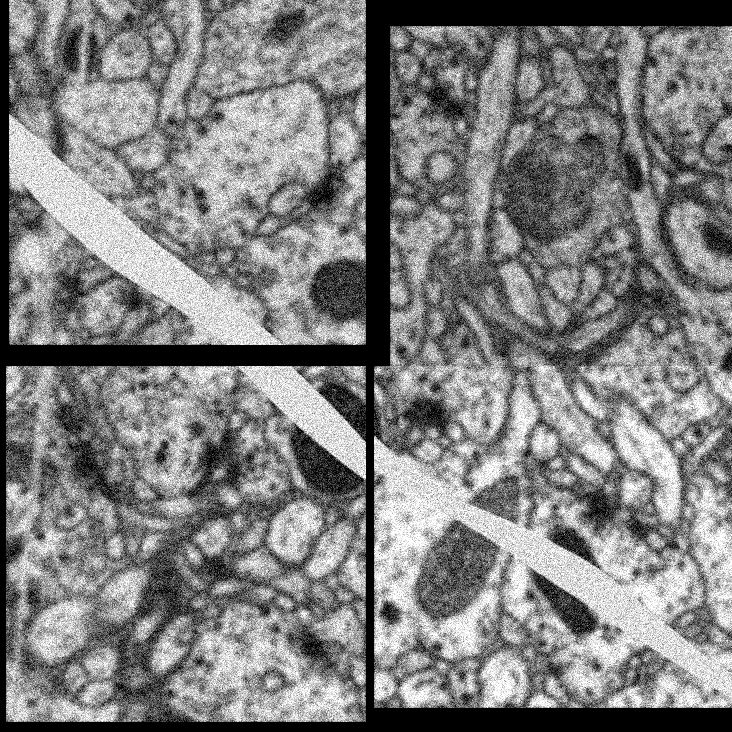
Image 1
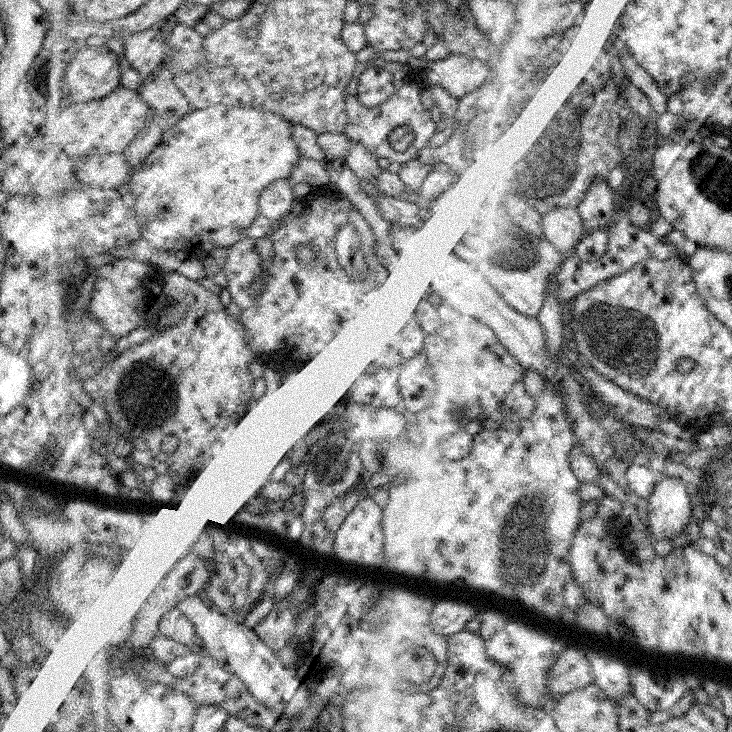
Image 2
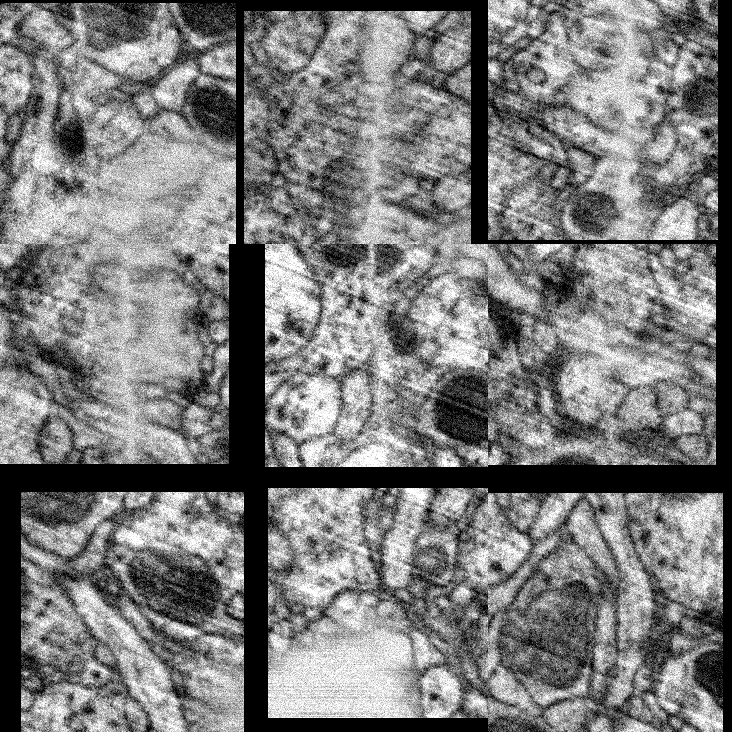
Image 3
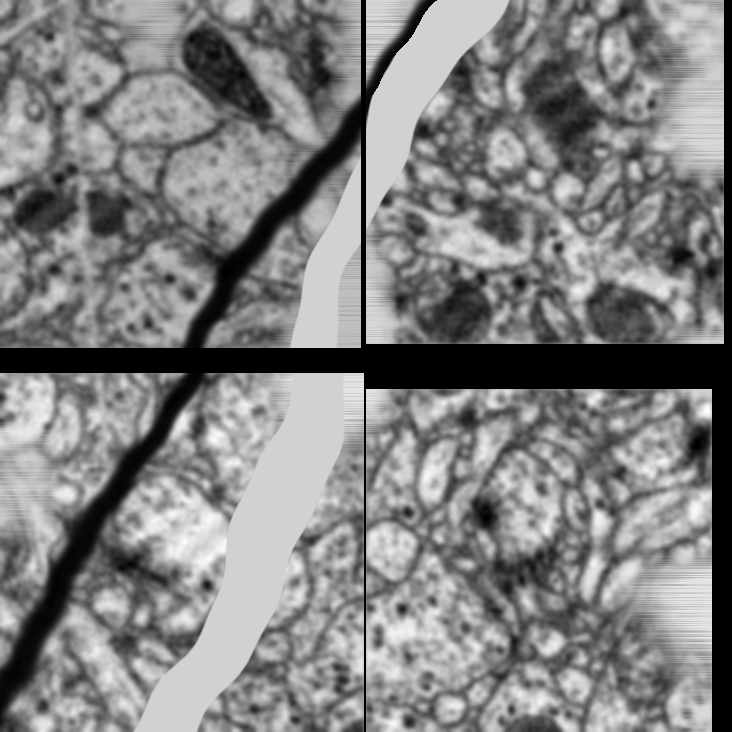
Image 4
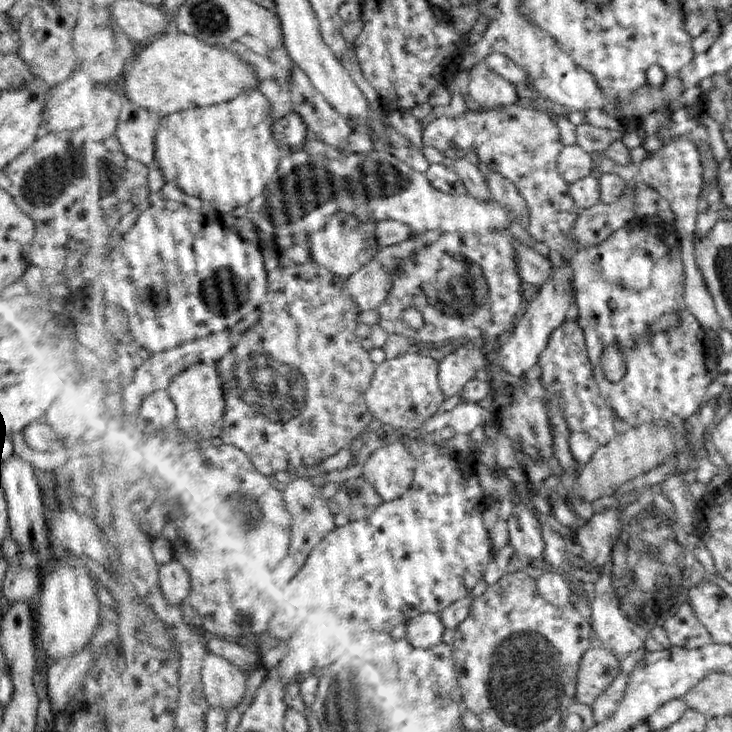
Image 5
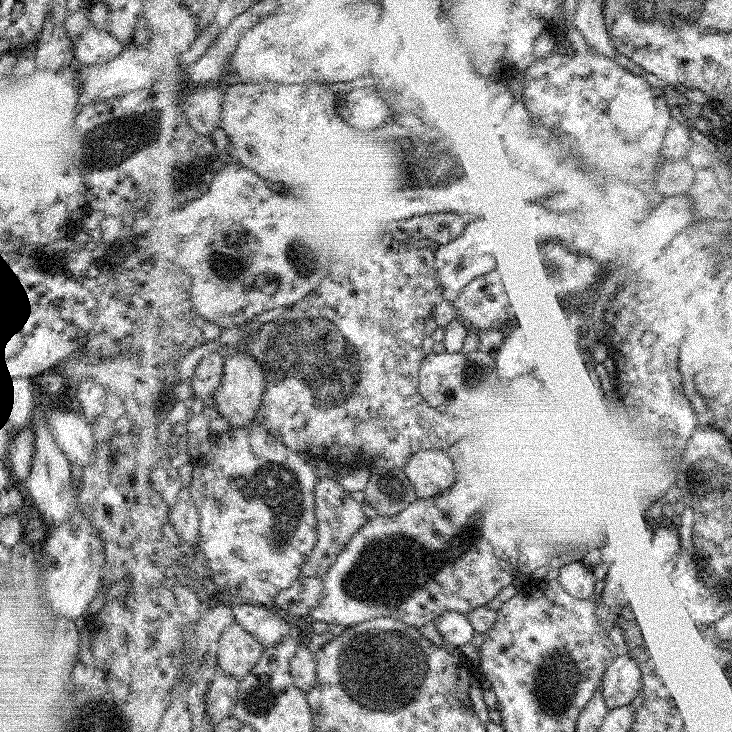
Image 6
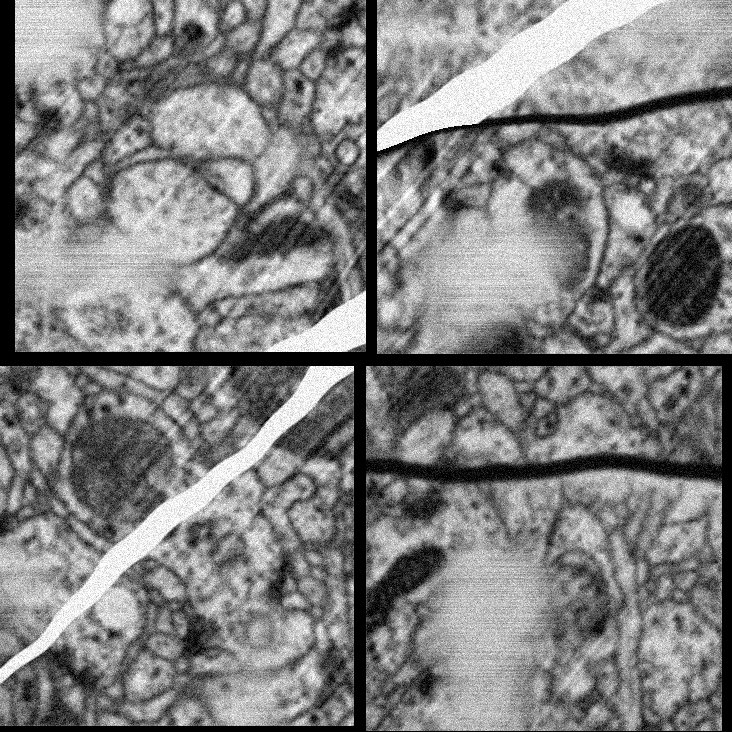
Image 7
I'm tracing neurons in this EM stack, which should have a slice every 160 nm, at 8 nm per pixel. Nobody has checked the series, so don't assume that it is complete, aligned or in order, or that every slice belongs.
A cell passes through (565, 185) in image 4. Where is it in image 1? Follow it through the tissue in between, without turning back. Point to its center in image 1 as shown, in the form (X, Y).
(566, 283)

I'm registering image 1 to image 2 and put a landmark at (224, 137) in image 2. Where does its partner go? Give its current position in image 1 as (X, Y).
(243, 124)

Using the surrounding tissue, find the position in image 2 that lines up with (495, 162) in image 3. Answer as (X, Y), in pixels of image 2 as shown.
(207, 376)

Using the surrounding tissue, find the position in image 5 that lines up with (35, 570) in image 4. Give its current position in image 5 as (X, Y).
(44, 521)

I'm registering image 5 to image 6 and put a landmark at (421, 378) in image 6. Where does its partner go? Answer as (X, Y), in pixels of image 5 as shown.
(375, 387)

